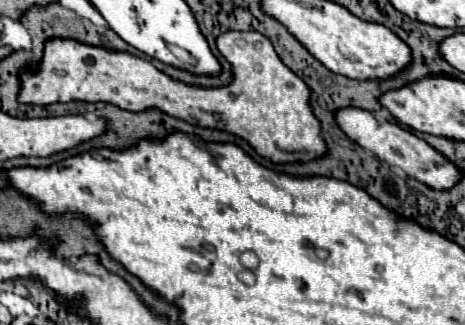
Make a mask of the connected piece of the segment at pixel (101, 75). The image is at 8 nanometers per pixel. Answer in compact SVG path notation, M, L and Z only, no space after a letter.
M226 31L216 37L216 47L222 57L232 67L232 81L226 87L196 87L184 81L172 79L170 75L158 71L150 61L140 59L128 51L112 51L106 47L88 45L68 37L52 37L44 43L42 61L36 69L26 67L18 73L20 91L18 103L32 103L32 105L50 105L50 103L66 103L66 101L88 101L88 103L112 103L126 111L144 111L156 107L168 115L180 117L192 125L222 129L246 139L262 157L270 159L272 163L288 163L288 161L310 161L326 153L326 143L320 135L318 119L312 115L310 109L310 91L306 89L304 81L292 73L280 57L274 53L270 41L258 31Z

